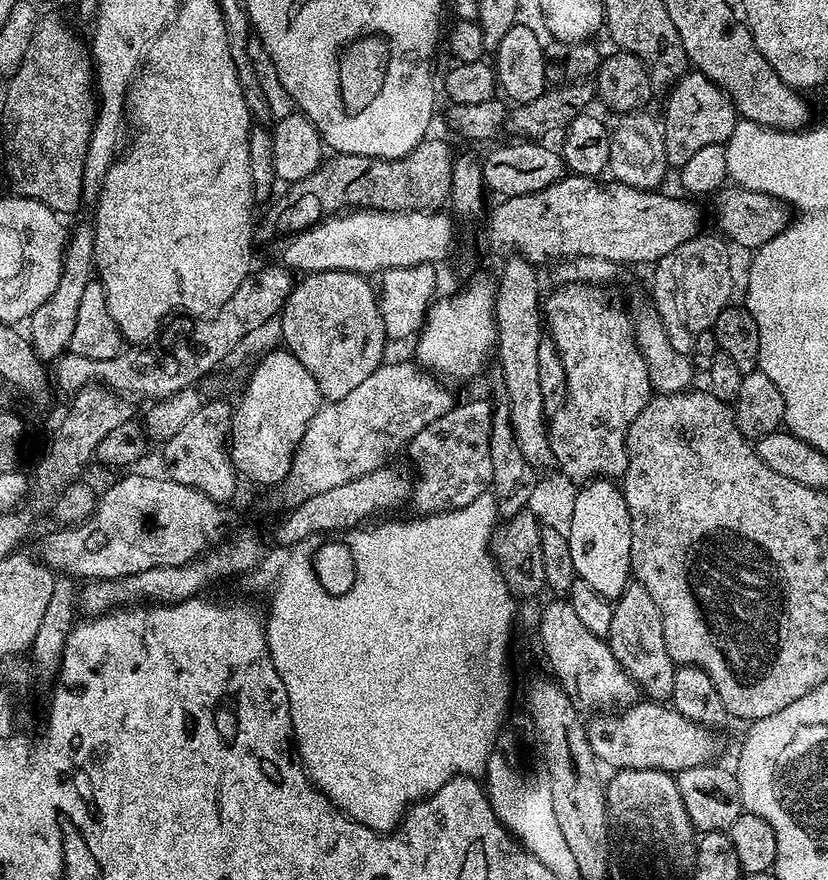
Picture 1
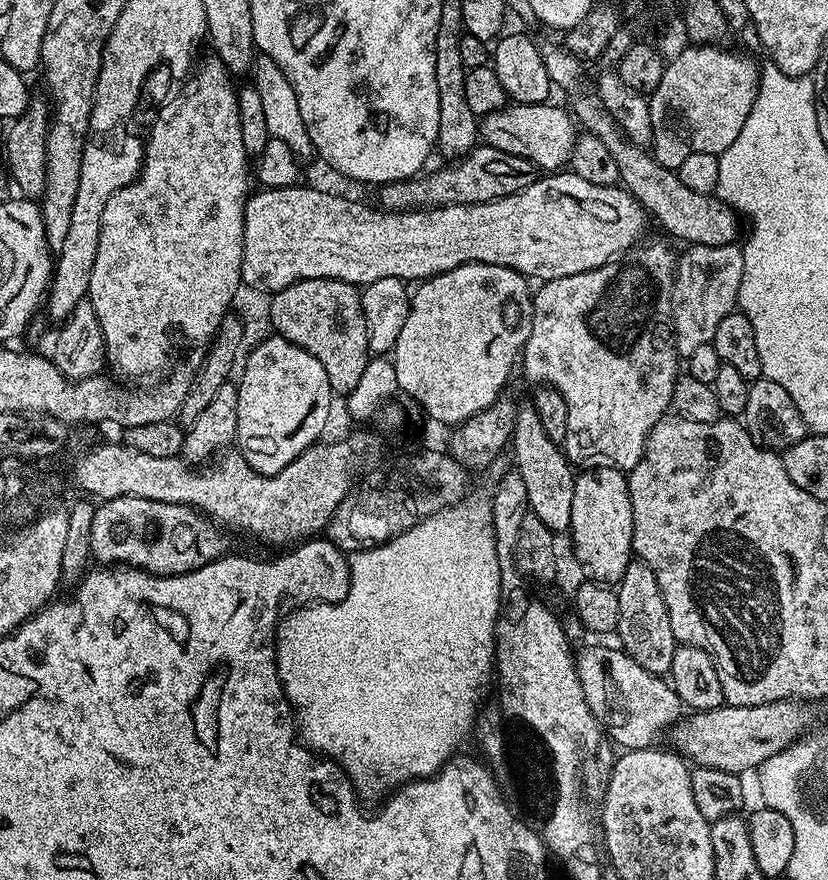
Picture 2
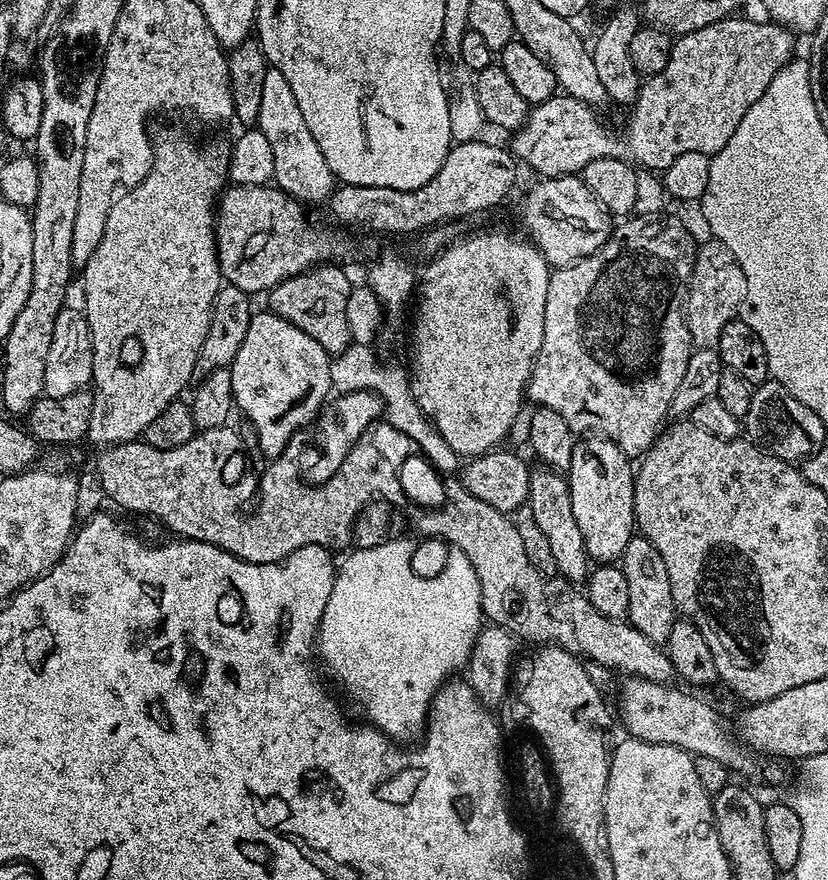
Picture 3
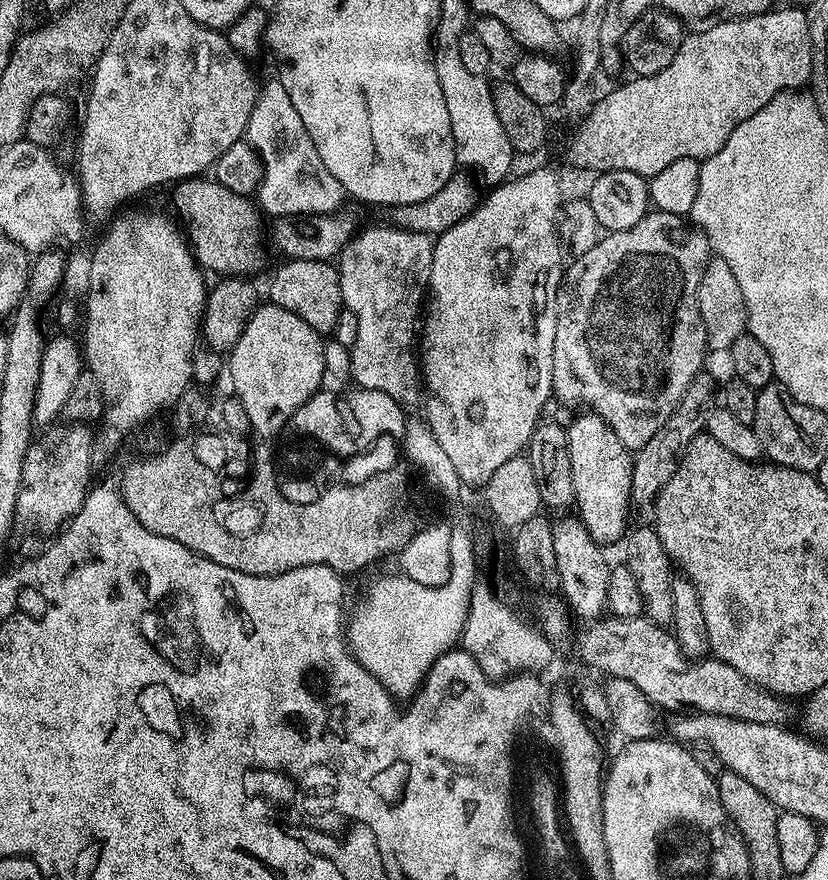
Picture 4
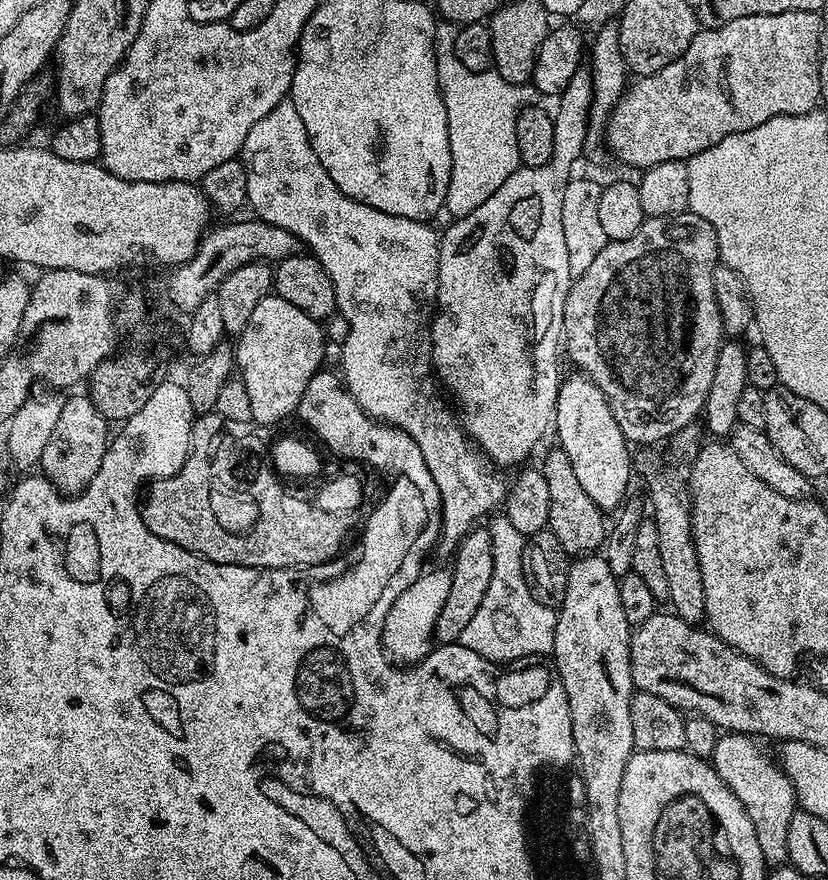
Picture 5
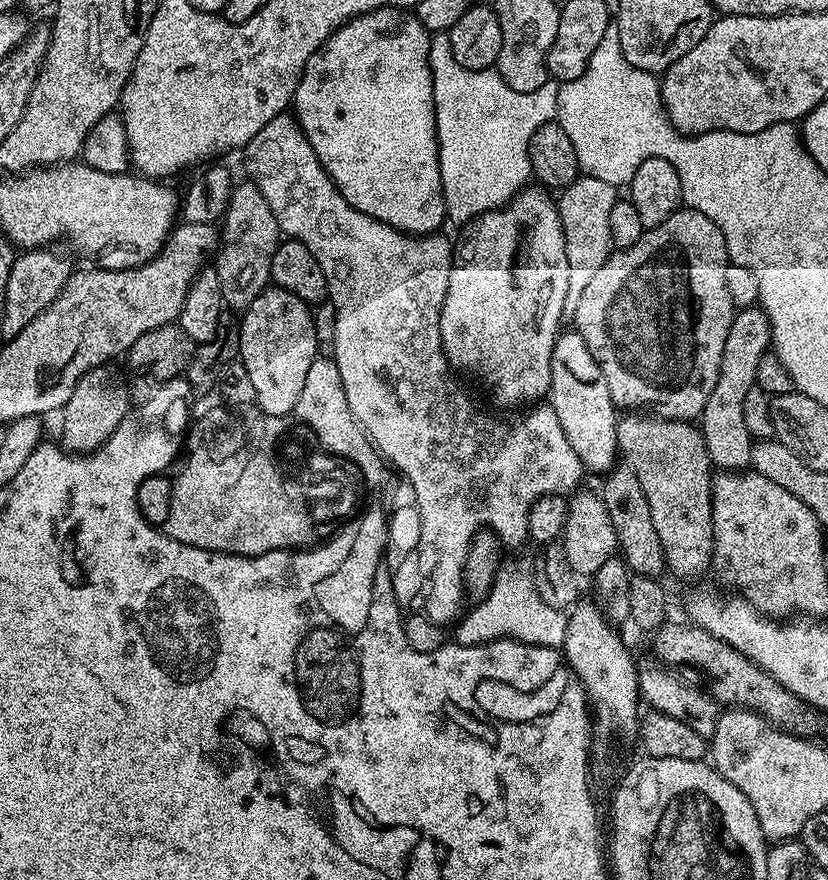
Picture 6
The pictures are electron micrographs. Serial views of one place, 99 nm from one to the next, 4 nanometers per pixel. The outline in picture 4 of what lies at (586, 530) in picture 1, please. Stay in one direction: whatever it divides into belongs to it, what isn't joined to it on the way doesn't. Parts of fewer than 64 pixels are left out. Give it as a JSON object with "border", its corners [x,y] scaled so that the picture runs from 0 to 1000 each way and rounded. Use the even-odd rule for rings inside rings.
{"border":[[[705,472],[710,473],[700,473],[685,483],[688,534],[693,539],[693,577],[720,618],[748,619],[761,600],[758,577],[763,573],[764,519],[726,473]]]}

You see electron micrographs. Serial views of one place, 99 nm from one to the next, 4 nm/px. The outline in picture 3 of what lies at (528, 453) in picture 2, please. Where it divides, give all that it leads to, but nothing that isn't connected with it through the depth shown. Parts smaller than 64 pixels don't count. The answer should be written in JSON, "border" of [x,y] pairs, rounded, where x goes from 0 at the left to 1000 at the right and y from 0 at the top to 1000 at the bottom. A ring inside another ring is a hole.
{"border":[[[650,534],[643,536],[640,557],[638,558],[636,577],[645,584],[659,616],[664,616],[664,630],[669,630],[671,650],[680,658],[700,661],[713,649],[713,633],[708,616],[703,616],[703,602],[698,602],[698,592],[693,590],[693,575],[685,544],[670,534]]]}

